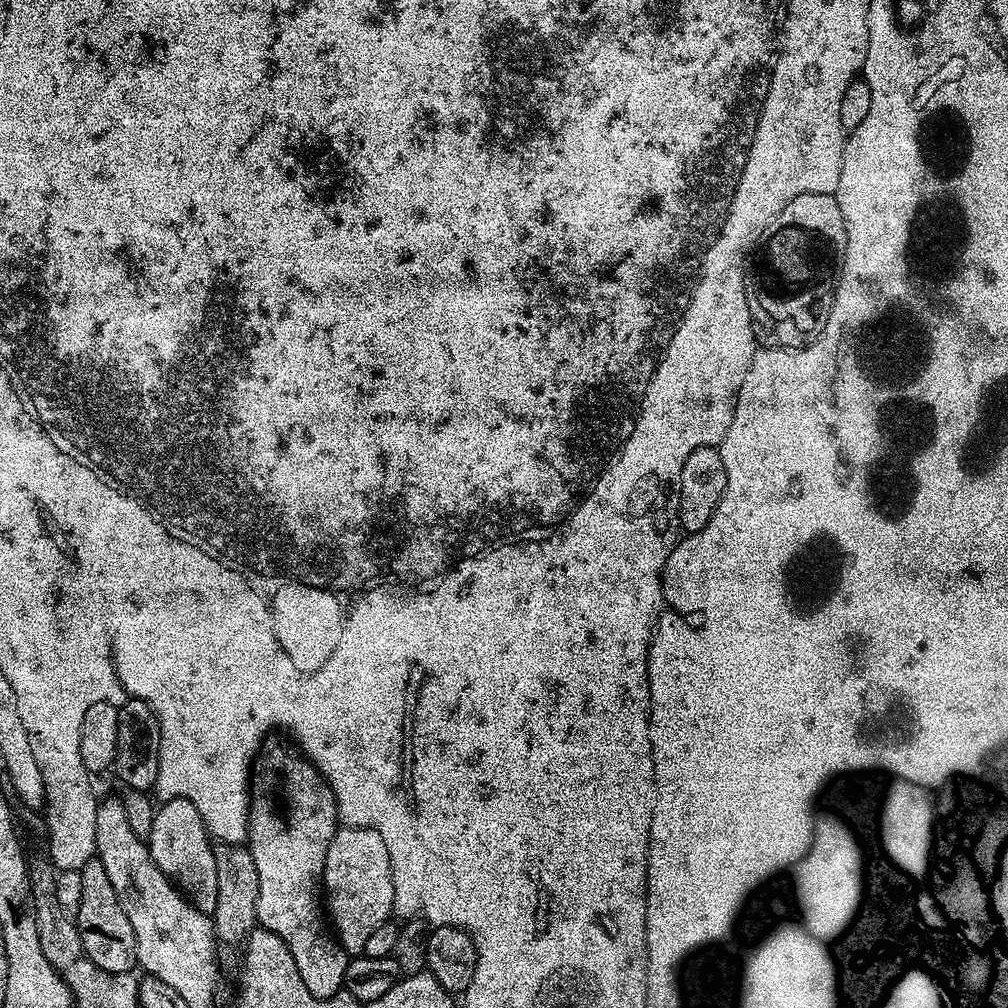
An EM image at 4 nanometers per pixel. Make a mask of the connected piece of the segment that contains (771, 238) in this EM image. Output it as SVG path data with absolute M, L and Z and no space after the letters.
M830 192L798 194L766 226L744 269L752 331L760 348L804 348L818 339L832 309L847 245L842 210Z

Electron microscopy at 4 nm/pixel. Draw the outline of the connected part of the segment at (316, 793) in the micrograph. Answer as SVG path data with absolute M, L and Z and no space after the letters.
M268 738L265 739L261 749L256 753L256 759L252 761L252 766L250 769L250 803L248 806L248 843L246 845L248 853L254 858L254 866L258 866L258 906L256 907L256 922L257 925L261 928L265 928L266 930L270 930L274 934L278 936L286 944L288 949L290 950L290 954L294 958L294 966L298 966L298 974L302 978L302 982L306 982L306 990L310 990L310 994L314 994L314 998L318 998L319 1000L325 1000L326 998L330 998L334 993L341 991L344 988L344 975L346 974L347 966L350 961L349 953L344 951L344 948L334 939L333 933L330 931L329 925L326 923L326 912L322 907L322 881L324 878L324 867L326 866L326 850L330 850L330 842L334 838L334 834L336 833L336 829L338 827L338 821L336 818L336 799L334 798L334 794L332 793L332 788L329 784L324 780L323 774L316 769L315 766L312 765L311 762L308 761L308 757L304 755L303 752L297 750L295 747L288 748L289 741L287 739L284 740L272 740L276 738Z

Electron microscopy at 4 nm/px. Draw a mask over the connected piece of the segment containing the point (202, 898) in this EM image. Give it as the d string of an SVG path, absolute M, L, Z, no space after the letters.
M186 798L163 801L156 809L154 826L150 826L146 843L158 870L164 872L197 910L211 914L214 906L218 906L218 870L214 866L213 841L194 802Z

